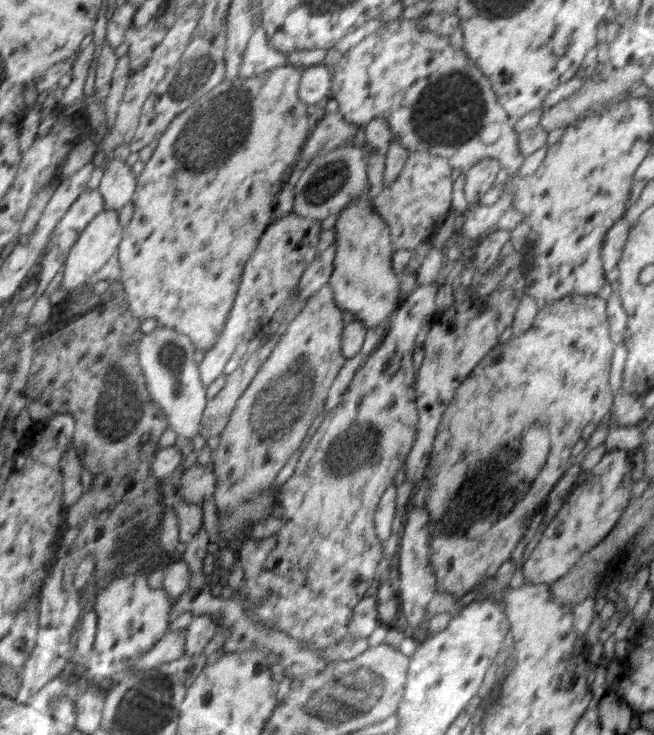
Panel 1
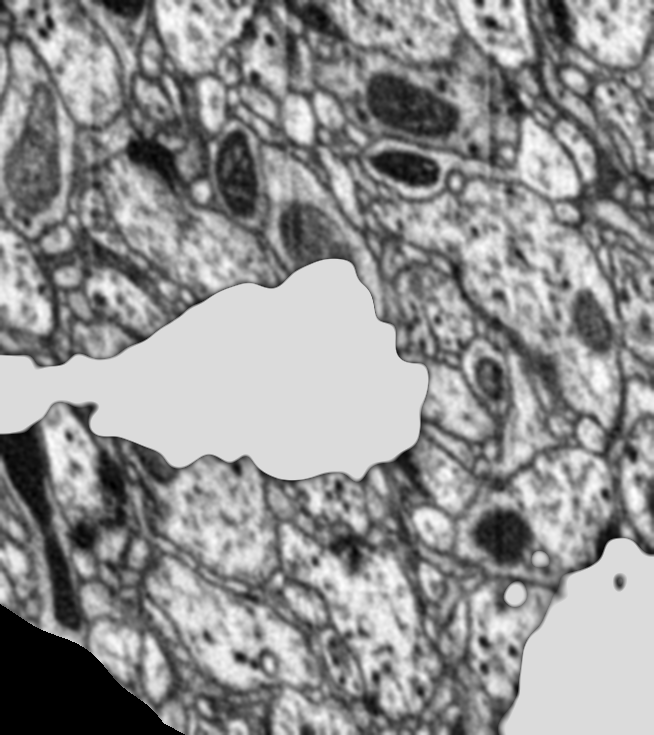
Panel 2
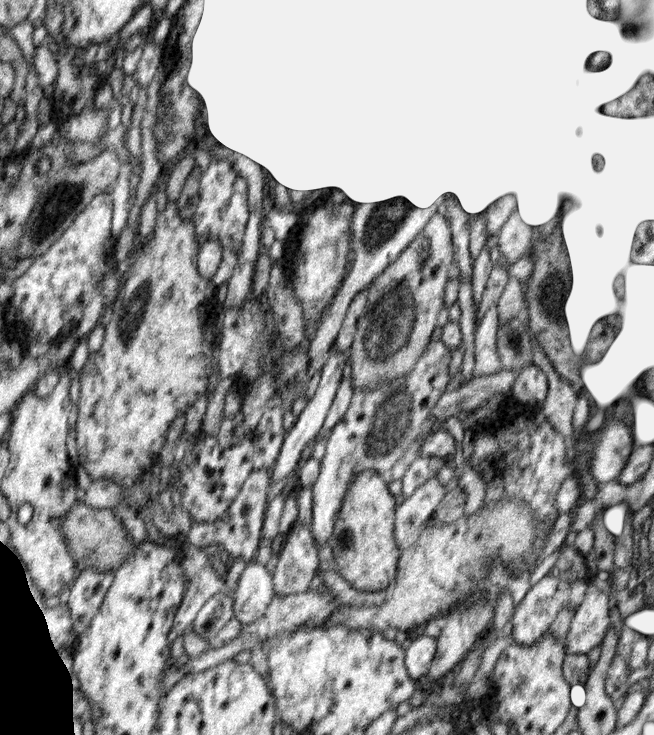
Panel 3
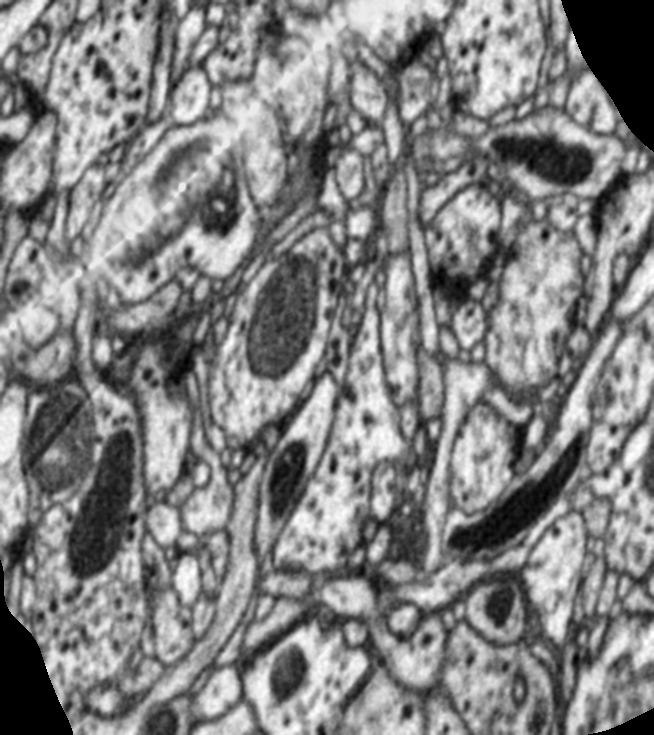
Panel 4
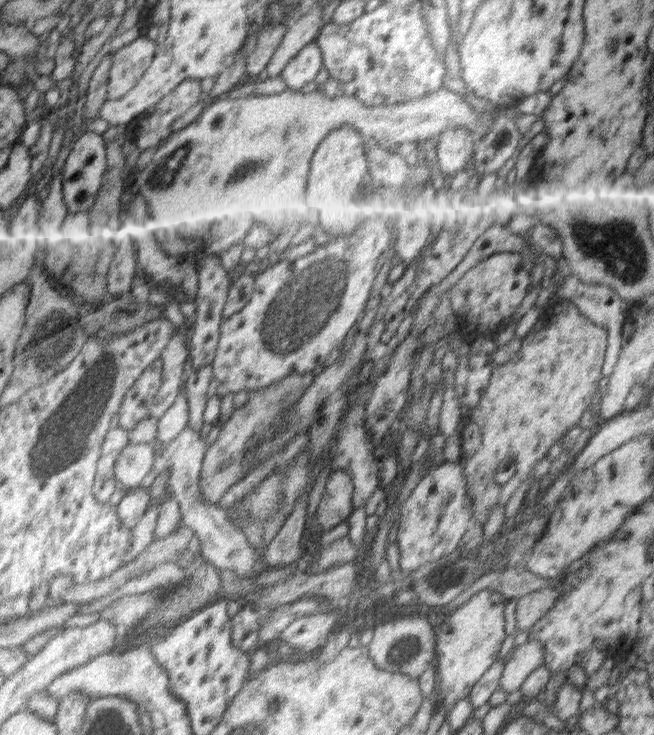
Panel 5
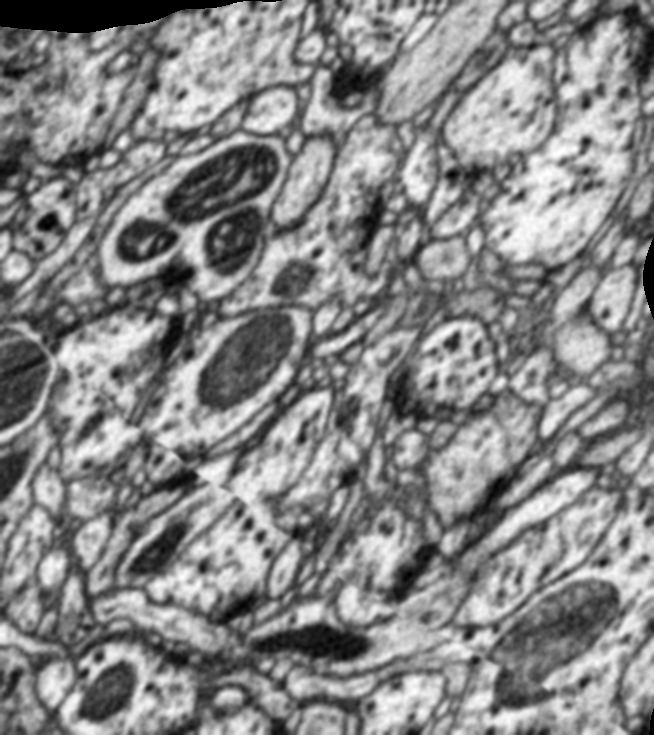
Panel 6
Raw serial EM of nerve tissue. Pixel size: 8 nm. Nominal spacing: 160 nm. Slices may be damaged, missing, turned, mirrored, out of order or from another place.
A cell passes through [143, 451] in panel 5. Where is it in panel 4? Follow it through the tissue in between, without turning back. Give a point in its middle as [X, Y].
[163, 522]

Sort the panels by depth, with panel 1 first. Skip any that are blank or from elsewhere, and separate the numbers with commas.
1, 2, 3, 5, 4, 6

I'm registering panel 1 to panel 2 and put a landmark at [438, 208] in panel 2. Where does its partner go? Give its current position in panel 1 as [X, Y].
[187, 319]

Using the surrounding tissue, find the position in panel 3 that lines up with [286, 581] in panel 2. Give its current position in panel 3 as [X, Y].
[112, 505]

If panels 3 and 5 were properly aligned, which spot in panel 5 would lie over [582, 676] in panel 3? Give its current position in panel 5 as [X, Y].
[152, 19]

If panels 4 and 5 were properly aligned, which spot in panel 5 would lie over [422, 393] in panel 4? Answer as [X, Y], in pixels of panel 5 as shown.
[405, 428]

